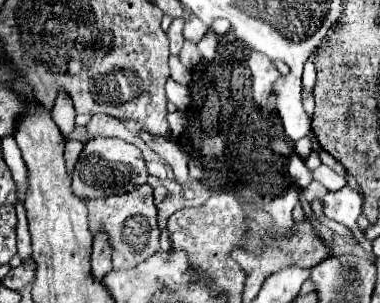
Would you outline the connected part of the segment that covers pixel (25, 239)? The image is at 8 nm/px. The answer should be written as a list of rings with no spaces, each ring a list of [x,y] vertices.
[[[17,203],[17,255],[21,257],[21,261],[25,261],[31,257],[31,253],[31,239],[29,239],[25,207],[23,203]]]

